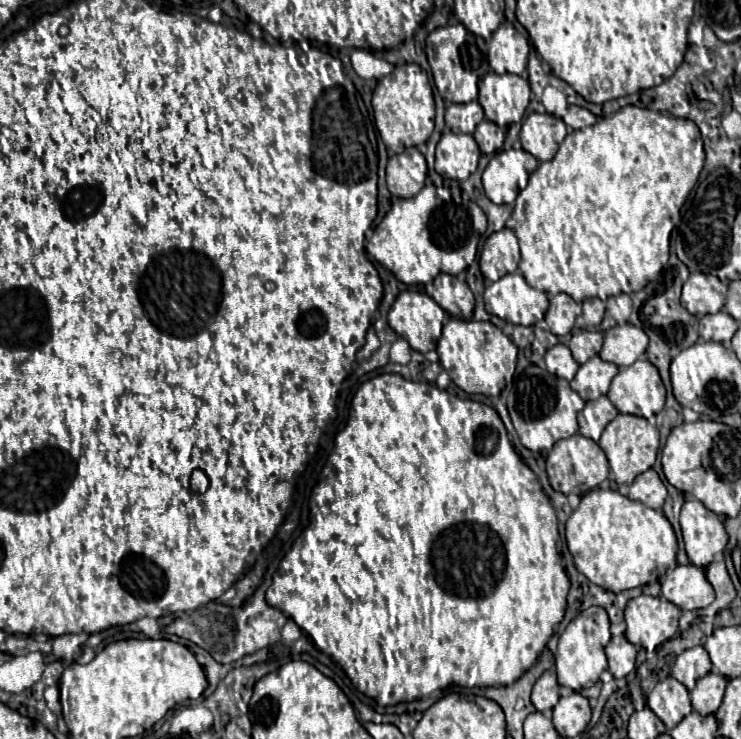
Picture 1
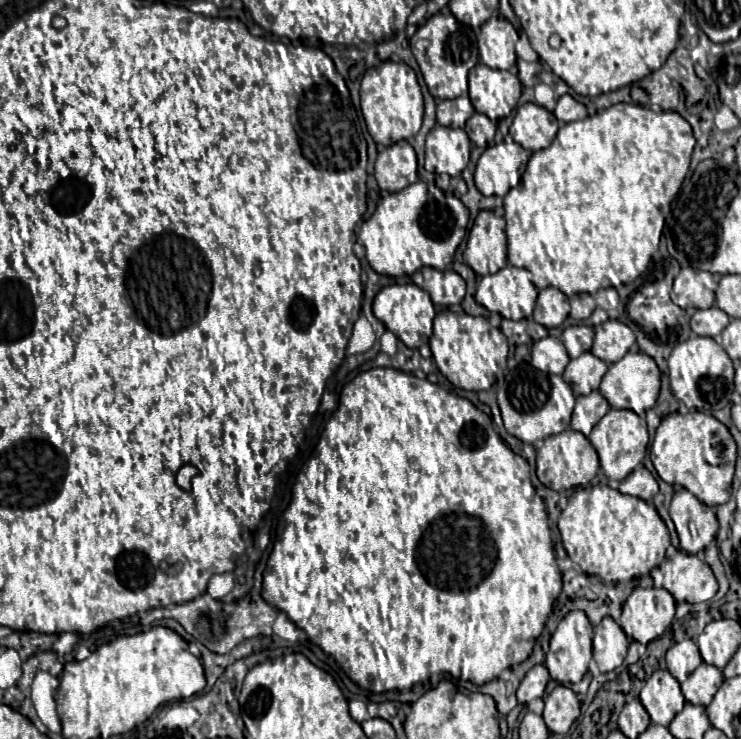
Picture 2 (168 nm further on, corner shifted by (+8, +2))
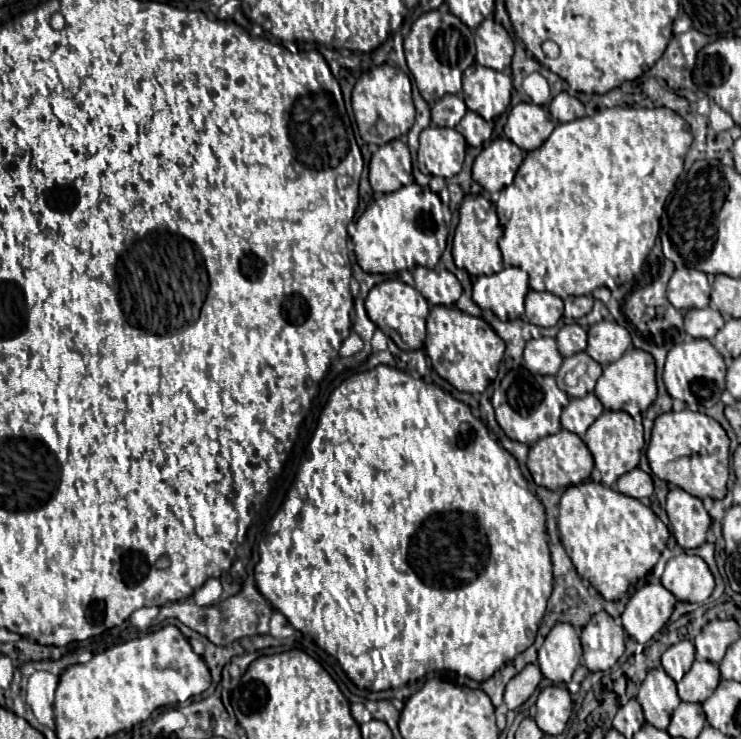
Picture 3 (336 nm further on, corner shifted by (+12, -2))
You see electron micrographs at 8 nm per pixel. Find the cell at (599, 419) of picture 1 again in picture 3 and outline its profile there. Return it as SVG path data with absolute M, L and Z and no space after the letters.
M590 392L582 398L570 398L570 404L562 412L562 428L578 434L580 438L586 434L590 424L604 412L600 400Z

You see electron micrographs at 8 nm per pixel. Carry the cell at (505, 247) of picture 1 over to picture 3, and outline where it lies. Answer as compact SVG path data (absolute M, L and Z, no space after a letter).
M466 196L460 206L460 224L454 234L452 254L458 268L464 268L470 276L496 274L503 269L502 254L498 248L500 224L496 216L496 206L484 196Z

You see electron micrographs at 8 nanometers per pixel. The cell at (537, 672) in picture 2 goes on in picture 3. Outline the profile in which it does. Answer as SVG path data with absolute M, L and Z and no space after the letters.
M528 664L520 674L516 674L508 686L506 686L506 692L504 692L504 702L510 710L522 706L530 696L532 692L538 688L542 680L542 672L536 664Z

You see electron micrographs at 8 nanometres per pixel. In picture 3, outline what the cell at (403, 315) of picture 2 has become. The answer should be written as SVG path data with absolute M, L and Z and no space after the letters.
M386 280L382 284L376 284L366 298L366 312L370 320L396 342L398 348L418 350L424 346L428 302L424 300L424 296L420 296L420 292L416 292L416 288L400 280Z

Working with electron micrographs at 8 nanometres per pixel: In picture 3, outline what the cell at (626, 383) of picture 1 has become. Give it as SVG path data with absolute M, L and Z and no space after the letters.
M636 348L626 350L620 360L604 366L604 372L596 382L594 394L604 404L606 410L624 410L634 420L640 420L640 414L646 412L650 408L650 404L656 400L656 366L654 366L654 358L644 350L636 350Z

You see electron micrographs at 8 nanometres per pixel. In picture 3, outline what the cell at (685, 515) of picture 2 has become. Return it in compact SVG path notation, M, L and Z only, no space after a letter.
M672 488L666 500L666 514L670 518L674 536L684 550L698 548L706 542L706 532L712 520L700 498L684 492L682 488Z

